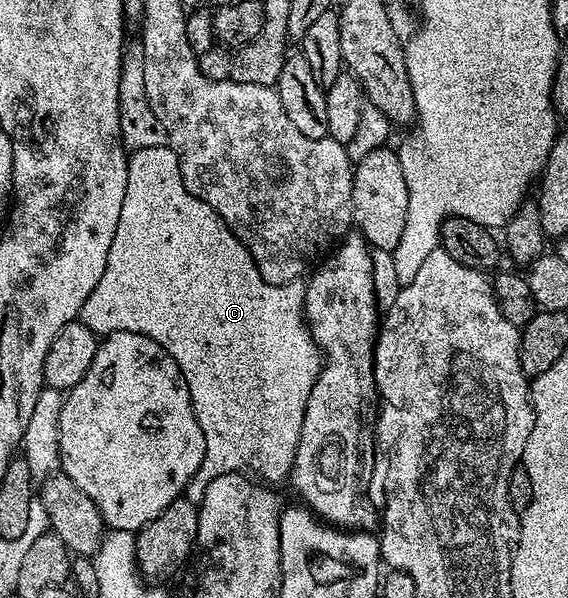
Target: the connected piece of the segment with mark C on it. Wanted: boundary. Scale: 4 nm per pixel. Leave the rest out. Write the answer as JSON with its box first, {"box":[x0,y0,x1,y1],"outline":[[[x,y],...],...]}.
{"box":[79,145,325,506],"outline":[[[168,145],[154,146],[128,155],[127,189],[125,190],[125,203],[121,205],[121,218],[117,222],[117,234],[113,234],[113,246],[109,246],[105,274],[101,274],[101,282],[93,286],[93,294],[85,298],[85,306],[79,311],[79,320],[100,338],[108,336],[110,332],[132,332],[153,338],[153,342],[157,342],[157,346],[164,348],[177,362],[189,386],[197,426],[201,426],[201,434],[205,434],[205,458],[201,458],[201,466],[197,474],[193,474],[193,478],[185,489],[186,499],[192,500],[196,506],[202,502],[209,482],[213,482],[213,478],[221,478],[230,472],[248,472],[256,477],[259,475],[263,479],[260,481],[271,486],[276,486],[275,484],[281,483],[282,480],[284,483],[290,477],[301,438],[301,426],[305,418],[309,394],[317,382],[319,369],[325,363],[307,328],[307,321],[303,314],[304,291],[304,285],[299,282],[271,284],[265,278],[261,278],[261,270],[257,270],[246,246],[232,234],[226,222],[209,205],[201,202],[201,198],[197,198],[187,189],[181,178],[179,159],[171,147]]]}

